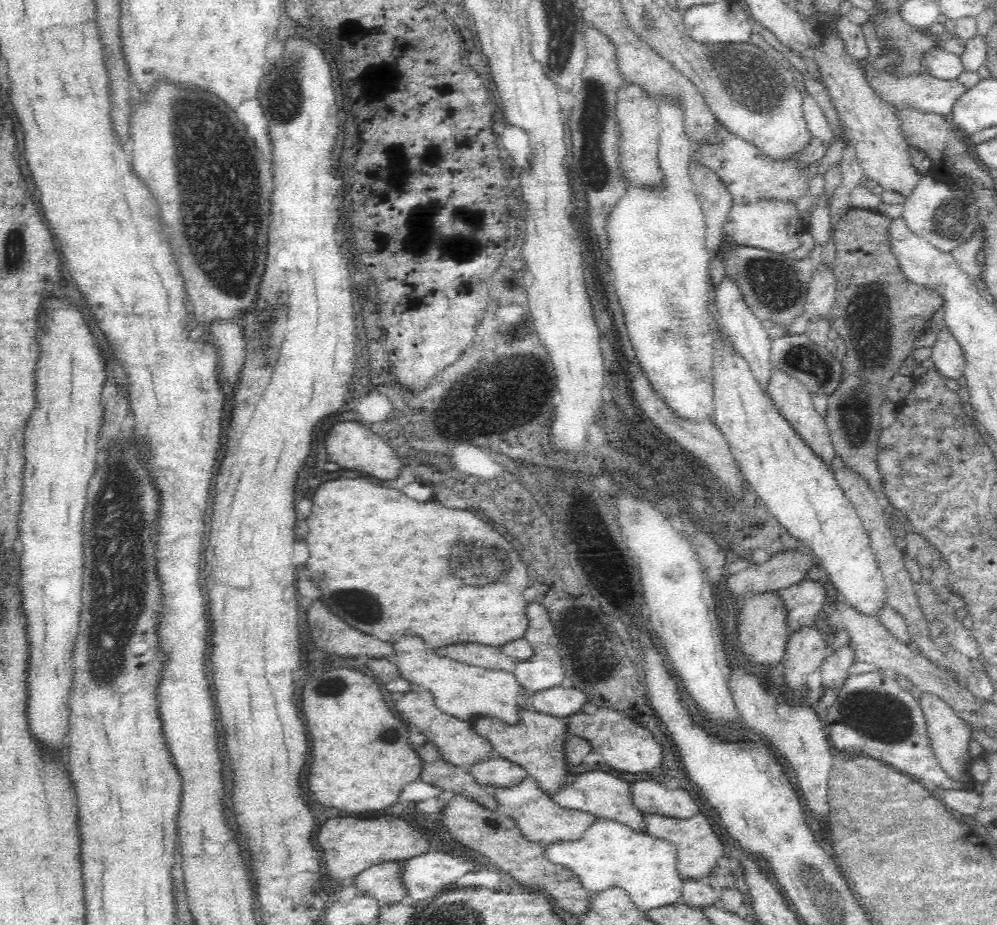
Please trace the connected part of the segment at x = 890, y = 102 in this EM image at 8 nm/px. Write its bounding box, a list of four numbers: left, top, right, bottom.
[860,61,969,117]

